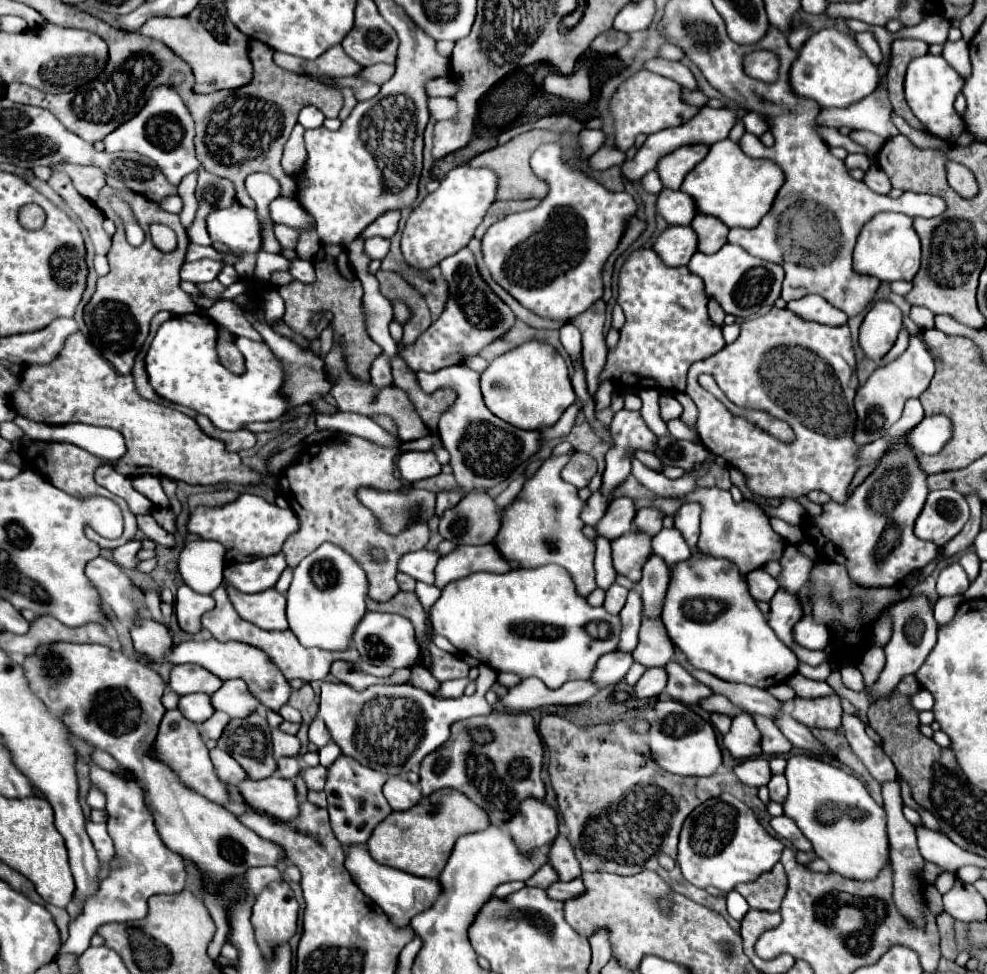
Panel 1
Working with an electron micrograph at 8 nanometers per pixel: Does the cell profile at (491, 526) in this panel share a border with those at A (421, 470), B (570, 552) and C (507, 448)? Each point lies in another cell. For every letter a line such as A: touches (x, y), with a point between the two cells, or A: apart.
A: apart
B: touches (500, 526)
C: touches (460, 498)

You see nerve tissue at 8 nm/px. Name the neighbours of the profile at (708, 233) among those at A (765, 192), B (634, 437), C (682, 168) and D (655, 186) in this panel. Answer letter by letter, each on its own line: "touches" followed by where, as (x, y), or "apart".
A: touches (717, 218)
B: apart
C: apart
D: apart

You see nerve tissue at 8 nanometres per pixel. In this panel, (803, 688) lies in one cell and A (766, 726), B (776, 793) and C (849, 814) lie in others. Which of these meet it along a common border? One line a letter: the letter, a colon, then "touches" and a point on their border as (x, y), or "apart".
A: apart
B: apart
C: apart

